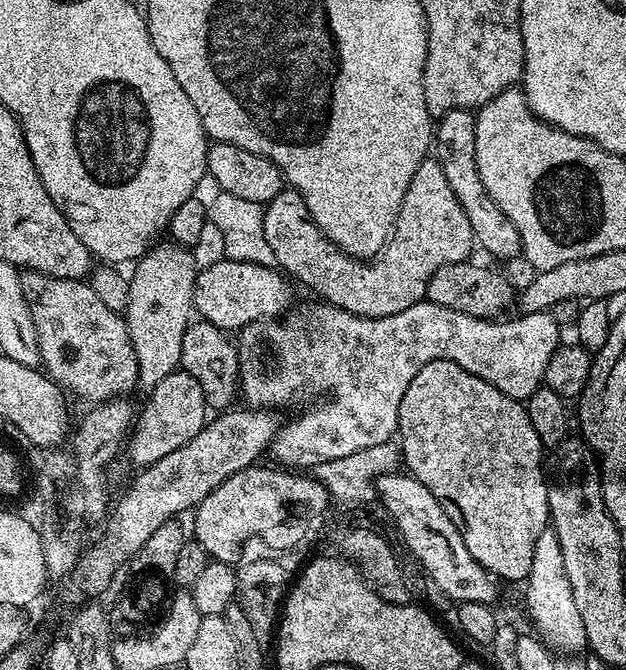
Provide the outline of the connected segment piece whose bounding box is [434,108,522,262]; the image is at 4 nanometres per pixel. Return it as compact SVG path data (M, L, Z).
M467 108L450 110L446 115L439 117L434 128L434 158L442 166L447 180L450 181L450 190L454 190L458 202L462 202L462 210L466 210L466 219L470 222L473 241L479 247L481 244L494 259L500 260L499 262L507 262L513 260L515 256L521 255L522 238L518 238L518 229L514 226L514 222L510 222L510 218L506 218L506 214L502 214L502 210L498 210L498 202L494 202L494 198L490 198L490 194L486 194L486 186L482 186L482 178L478 178L478 162L474 158L475 125L475 115Z

